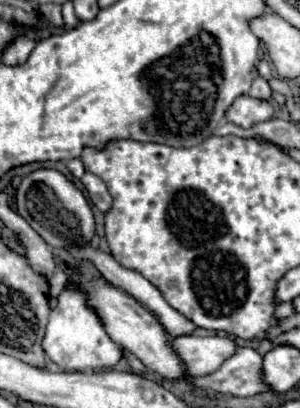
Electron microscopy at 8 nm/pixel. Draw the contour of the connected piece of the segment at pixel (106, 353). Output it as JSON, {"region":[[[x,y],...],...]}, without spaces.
{"region":[[[74,278],[68,280],[66,288],[58,296],[58,306],[50,312],[50,320],[44,334],[44,350],[48,358],[66,372],[84,372],[84,368],[88,370],[112,368],[124,356],[122,346],[108,336],[100,316],[88,304],[88,290],[80,280]]]}

